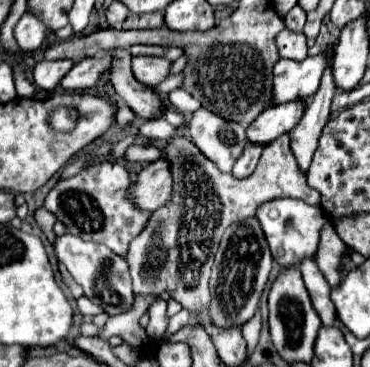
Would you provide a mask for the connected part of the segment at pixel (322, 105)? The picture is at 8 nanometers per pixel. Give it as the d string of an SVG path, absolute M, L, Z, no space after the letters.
M329 65L325 69L323 79L321 79L319 91L307 103L307 111L305 111L301 123L297 123L297 127L291 131L291 149L297 157L301 171L309 169L309 163L311 163L311 157L317 149L317 141L321 137L321 131L329 121L331 99L335 93L337 93L337 89L333 87L331 65Z

